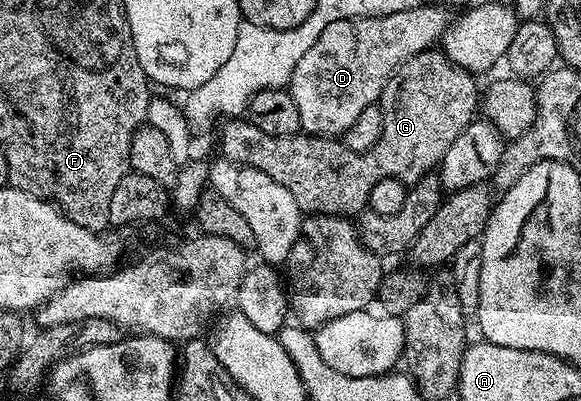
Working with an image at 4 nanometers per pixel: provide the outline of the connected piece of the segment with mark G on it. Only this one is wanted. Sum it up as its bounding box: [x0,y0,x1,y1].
[219,50,478,217]

